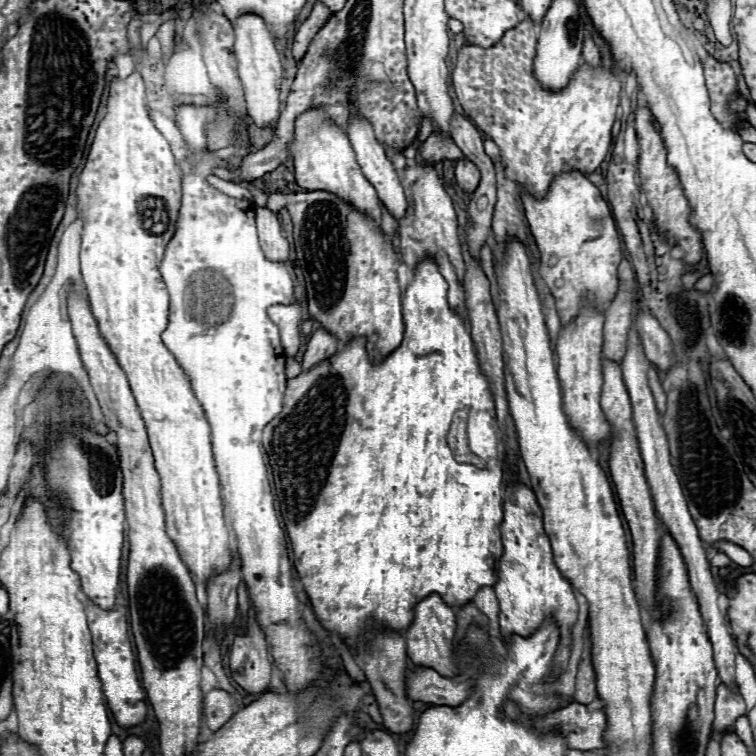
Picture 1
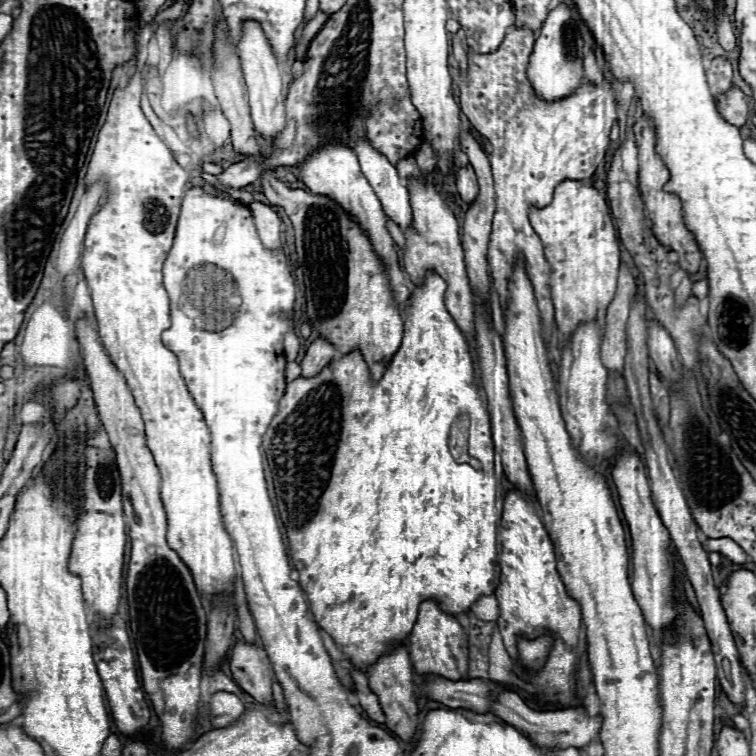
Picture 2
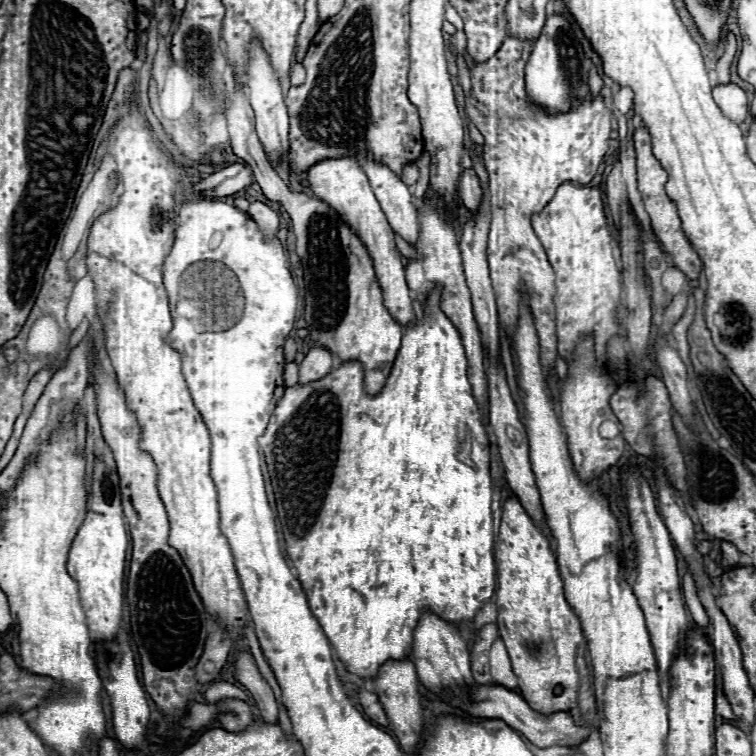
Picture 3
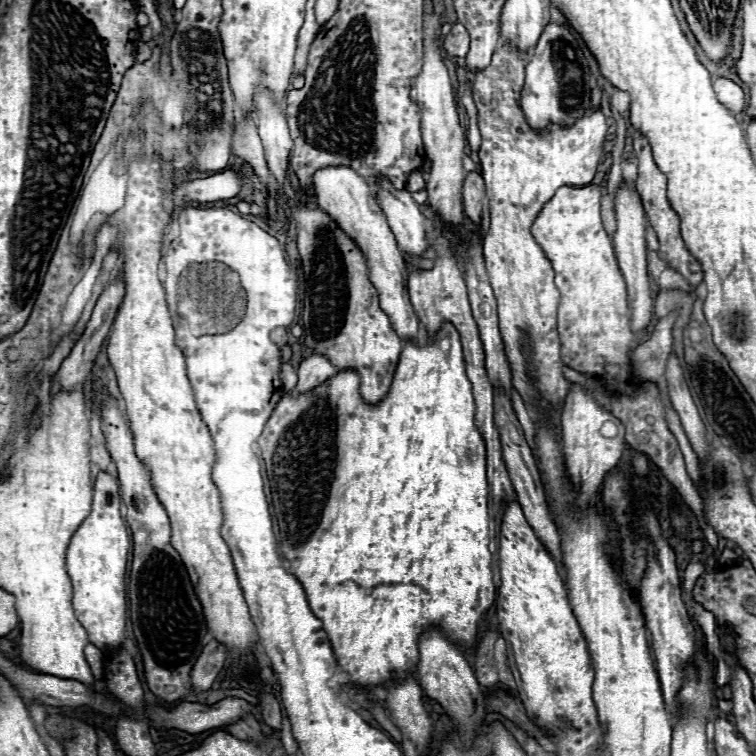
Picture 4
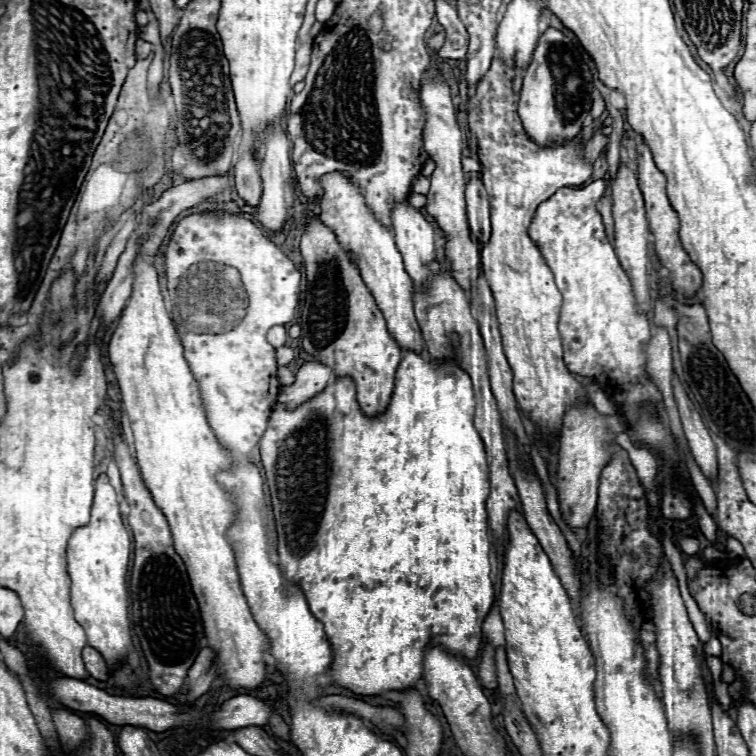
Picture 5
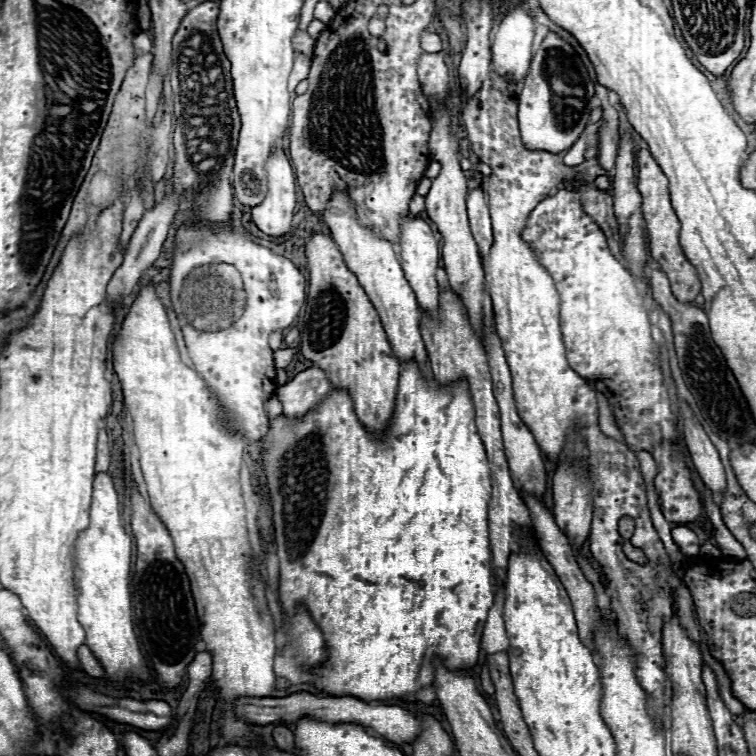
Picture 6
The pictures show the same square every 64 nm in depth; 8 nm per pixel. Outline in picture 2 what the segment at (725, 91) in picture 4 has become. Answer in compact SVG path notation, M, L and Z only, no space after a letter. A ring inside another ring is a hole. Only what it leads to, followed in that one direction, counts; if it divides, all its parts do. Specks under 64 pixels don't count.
M730 88L726 94L718 96L718 110L720 114L734 126L742 126L748 120L748 112L750 112L750 98L738 90L738 88Z

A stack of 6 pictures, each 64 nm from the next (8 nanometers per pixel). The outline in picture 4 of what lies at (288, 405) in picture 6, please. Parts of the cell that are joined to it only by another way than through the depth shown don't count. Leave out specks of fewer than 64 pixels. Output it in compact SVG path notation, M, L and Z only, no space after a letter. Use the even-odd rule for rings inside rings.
M312 354L298 366L298 384L292 390L292 394L308 392L308 390L316 388L318 384L322 384L324 380L328 380L330 376L334 376L336 372L338 372L338 368L334 368L330 364L330 360L326 360L326 356Z

